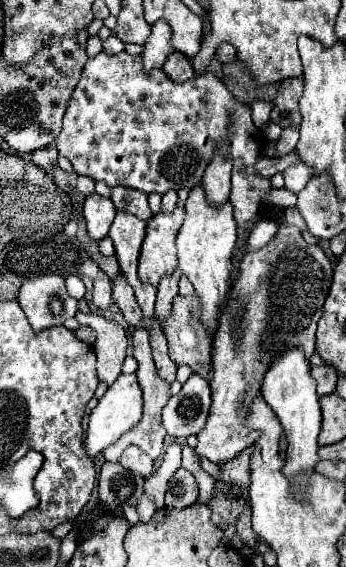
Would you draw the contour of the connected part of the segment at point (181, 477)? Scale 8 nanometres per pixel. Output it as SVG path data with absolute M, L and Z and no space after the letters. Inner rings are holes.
M180 468L168 482L164 506L184 510L196 502L198 502L198 484L188 470Z

